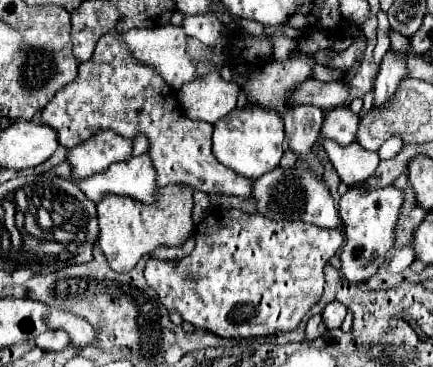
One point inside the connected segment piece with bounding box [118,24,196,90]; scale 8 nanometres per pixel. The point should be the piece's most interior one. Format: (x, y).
(164, 48)

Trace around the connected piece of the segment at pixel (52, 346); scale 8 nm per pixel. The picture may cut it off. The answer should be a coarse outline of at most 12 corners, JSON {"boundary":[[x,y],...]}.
{"boundary":[[44,332],[36,346],[64,350],[70,344],[66,332]]}

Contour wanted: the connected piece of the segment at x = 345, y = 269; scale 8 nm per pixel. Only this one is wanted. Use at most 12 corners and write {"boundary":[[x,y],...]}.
{"boundary":[[350,186],[340,272],[366,282],[394,244],[402,192]]}

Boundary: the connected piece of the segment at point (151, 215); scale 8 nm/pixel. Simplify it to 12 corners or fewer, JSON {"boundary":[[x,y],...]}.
{"boundary":[[162,188],[162,204],[98,202],[98,246],[128,272],[154,248],[194,234],[192,190]]}

